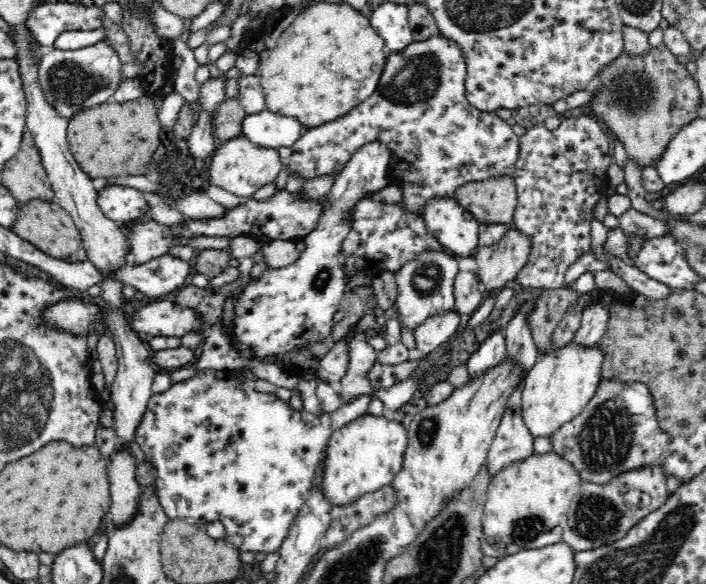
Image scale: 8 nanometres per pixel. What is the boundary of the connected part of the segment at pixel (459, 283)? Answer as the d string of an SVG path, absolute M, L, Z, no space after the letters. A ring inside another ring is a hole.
M466 270L458 271L456 280L454 280L456 312L459 314L472 314L483 303L484 293L478 273Z

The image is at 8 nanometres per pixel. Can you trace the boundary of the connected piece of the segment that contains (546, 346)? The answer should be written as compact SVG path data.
M567 286L548 287L534 294L537 297L534 300L534 310L528 316L528 323L530 323L533 341L540 356L553 350L554 330L577 294L576 290L567 288Z

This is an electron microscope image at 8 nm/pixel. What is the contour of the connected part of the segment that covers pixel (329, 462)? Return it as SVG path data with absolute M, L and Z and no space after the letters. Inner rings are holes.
M365 412L356 420L337 428L332 432L327 444L325 478L323 492L331 505L342 506L353 503L354 500L374 493L388 484L392 484L398 472L402 469L407 450L408 435L406 427L399 419L389 420L383 415Z

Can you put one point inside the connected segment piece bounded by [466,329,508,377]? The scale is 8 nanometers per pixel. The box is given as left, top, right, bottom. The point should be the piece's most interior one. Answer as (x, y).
(490, 351)

